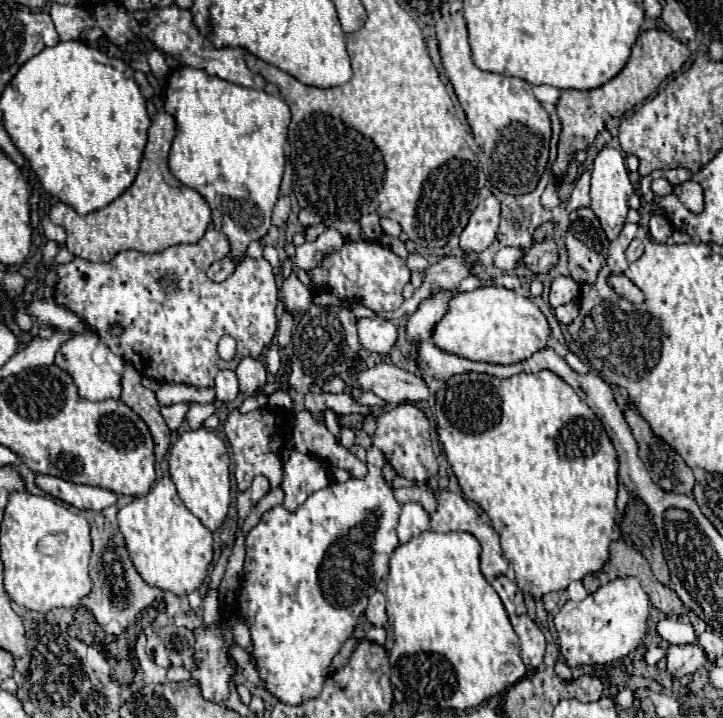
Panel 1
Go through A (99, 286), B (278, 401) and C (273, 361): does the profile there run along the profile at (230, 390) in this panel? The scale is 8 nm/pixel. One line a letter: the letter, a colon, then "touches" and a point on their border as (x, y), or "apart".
A: touches (219, 371)
B: apart
C: apart

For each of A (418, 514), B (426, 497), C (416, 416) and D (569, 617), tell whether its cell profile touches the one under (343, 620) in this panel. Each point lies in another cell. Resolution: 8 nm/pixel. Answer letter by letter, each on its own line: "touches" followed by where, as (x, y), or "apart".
A: touches (397, 525)
B: touches (395, 498)
C: touches (380, 451)
D: apart

